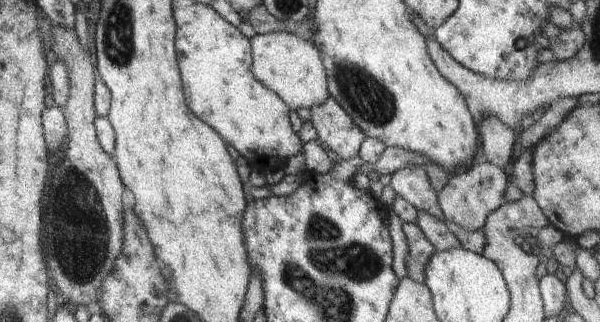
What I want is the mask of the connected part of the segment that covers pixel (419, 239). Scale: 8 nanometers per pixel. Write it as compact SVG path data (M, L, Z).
M403 223L402 228L410 250L407 259L407 276L416 282L424 283L426 265L436 250L417 223Z

